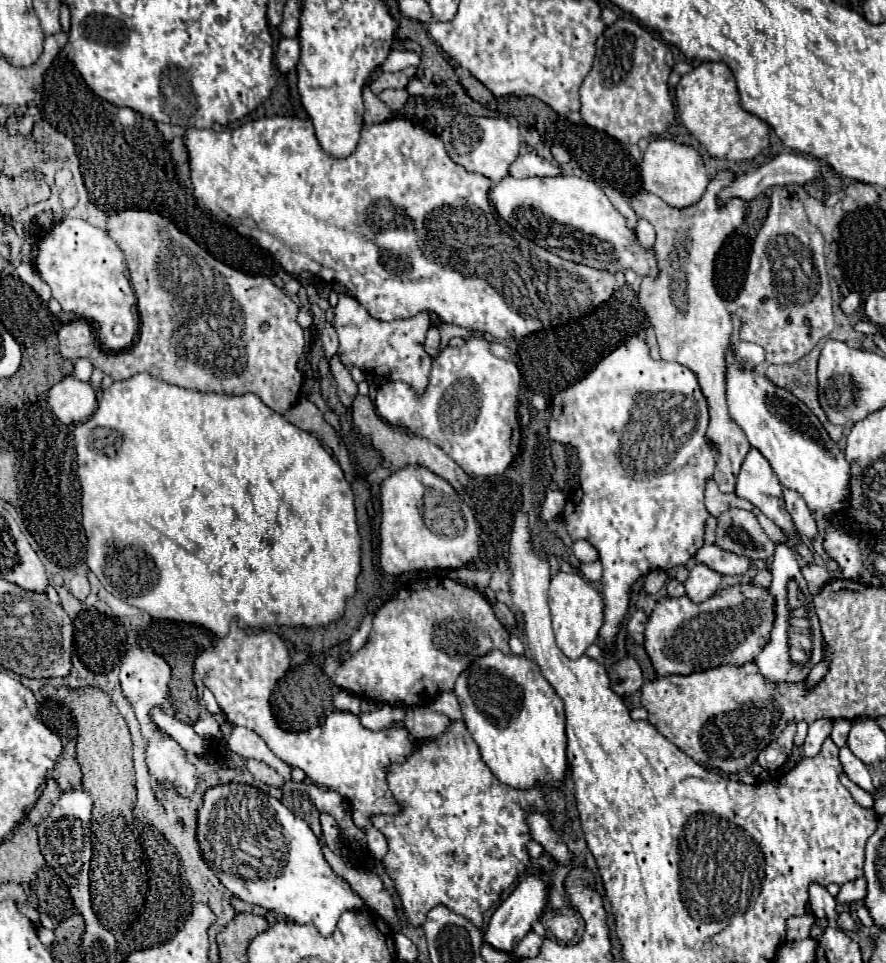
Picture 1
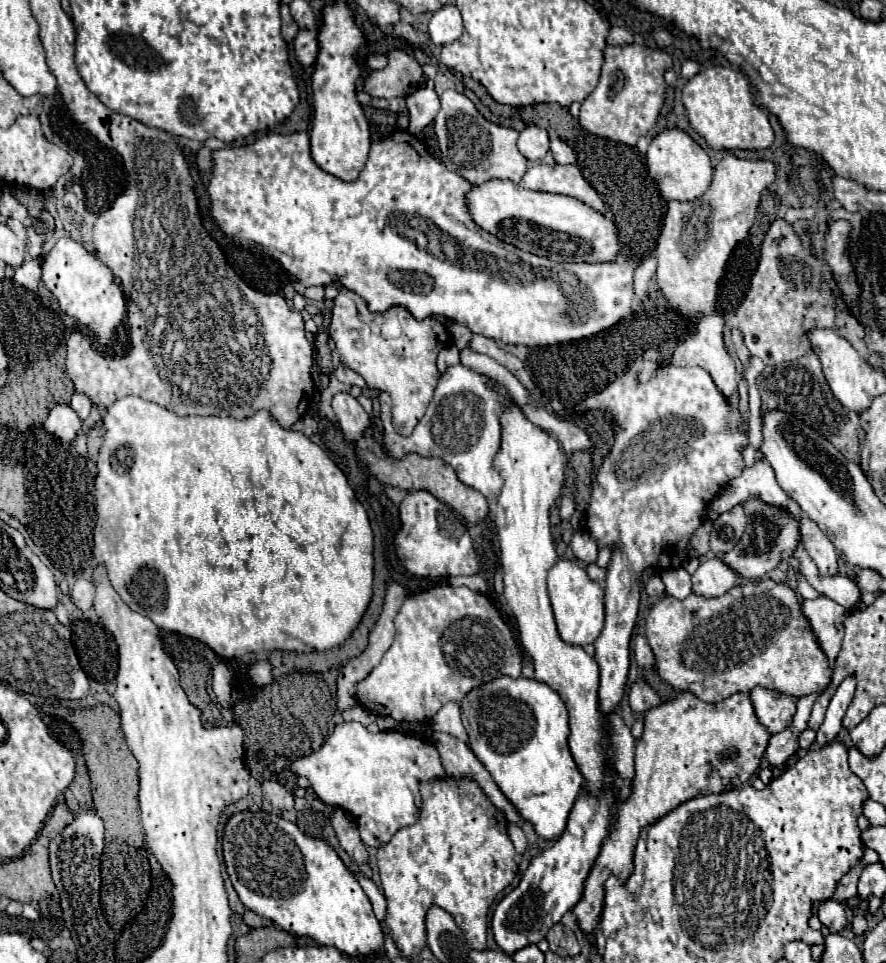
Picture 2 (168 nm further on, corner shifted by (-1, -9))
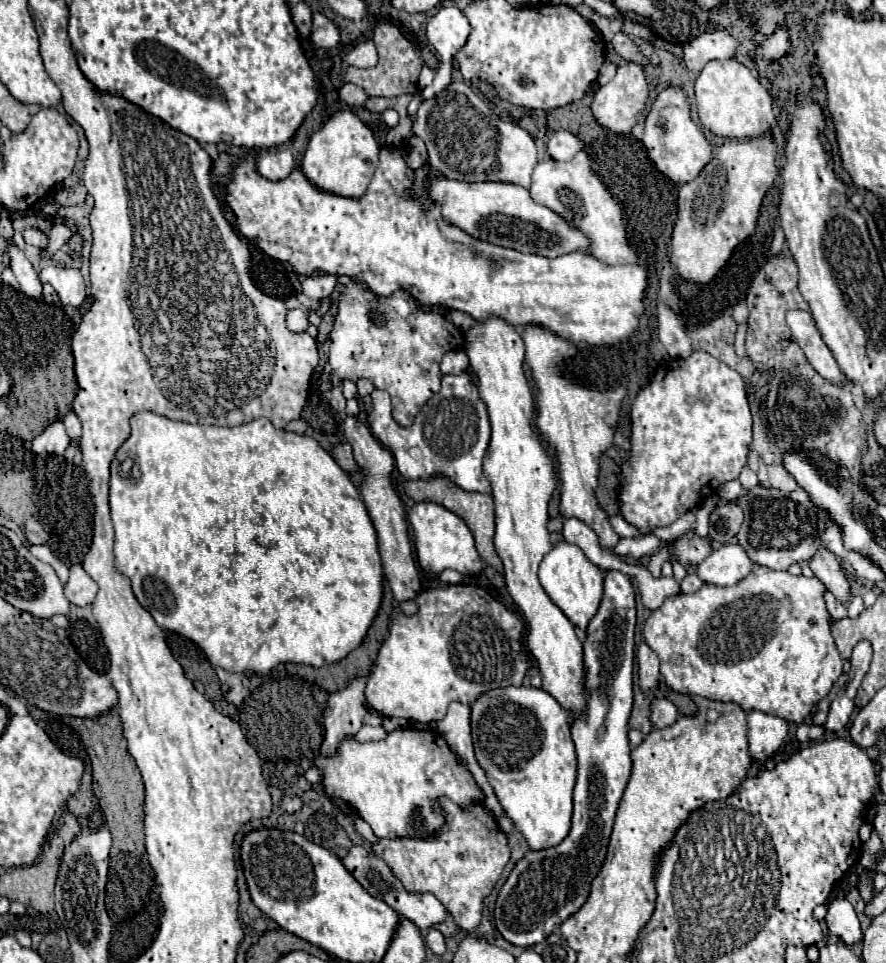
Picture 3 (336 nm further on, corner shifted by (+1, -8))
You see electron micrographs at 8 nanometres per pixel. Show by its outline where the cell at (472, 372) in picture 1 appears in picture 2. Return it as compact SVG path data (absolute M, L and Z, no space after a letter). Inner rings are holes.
M463 364L449 366L439 378L435 396L425 416L409 436L401 436L393 430L391 402L387 392L379 394L379 402L381 402L379 416L385 430L383 438L385 448L393 452L393 456L403 456L405 452L417 452L421 456L437 456L455 468L455 474L463 484L479 490L485 498L489 496L497 498L501 494L503 476L495 468L493 460L501 450L501 414L509 400L493 386L489 386L489 376L479 374Z

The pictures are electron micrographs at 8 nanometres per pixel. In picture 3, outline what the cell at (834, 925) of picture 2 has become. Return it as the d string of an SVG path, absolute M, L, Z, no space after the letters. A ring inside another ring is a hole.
M847 899L831 901L825 921L827 921L831 935L837 935L845 945L853 945L853 943L861 941L861 937L863 937L857 913Z

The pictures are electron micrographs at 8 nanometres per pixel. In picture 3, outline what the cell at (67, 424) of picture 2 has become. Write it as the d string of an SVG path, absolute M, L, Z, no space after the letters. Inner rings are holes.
M63 421L51 423L39 437L33 439L31 451L35 455L63 455L69 445L69 437L65 433Z

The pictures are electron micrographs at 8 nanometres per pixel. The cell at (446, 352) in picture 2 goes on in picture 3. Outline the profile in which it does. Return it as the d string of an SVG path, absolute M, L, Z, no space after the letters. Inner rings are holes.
M449 351L443 361L441 361L441 371L443 375L459 375L469 367L469 359L465 355L465 351Z

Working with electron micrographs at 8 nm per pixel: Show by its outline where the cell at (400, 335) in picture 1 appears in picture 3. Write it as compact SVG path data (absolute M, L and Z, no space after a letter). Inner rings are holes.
M351 281L345 287L345 291L341 293L339 313L337 313L333 329L329 333L329 341L331 341L329 365L331 365L333 373L341 381L369 379L377 389L389 391L391 399L393 399L393 417L399 425L411 425L413 415L419 411L419 407L441 389L441 377L443 377L441 369L439 369L441 357L447 351L461 349L465 345L463 333L451 321L447 321L441 313L419 307L419 303L407 291L399 289L391 297L379 297L369 287L365 287L357 281Z

